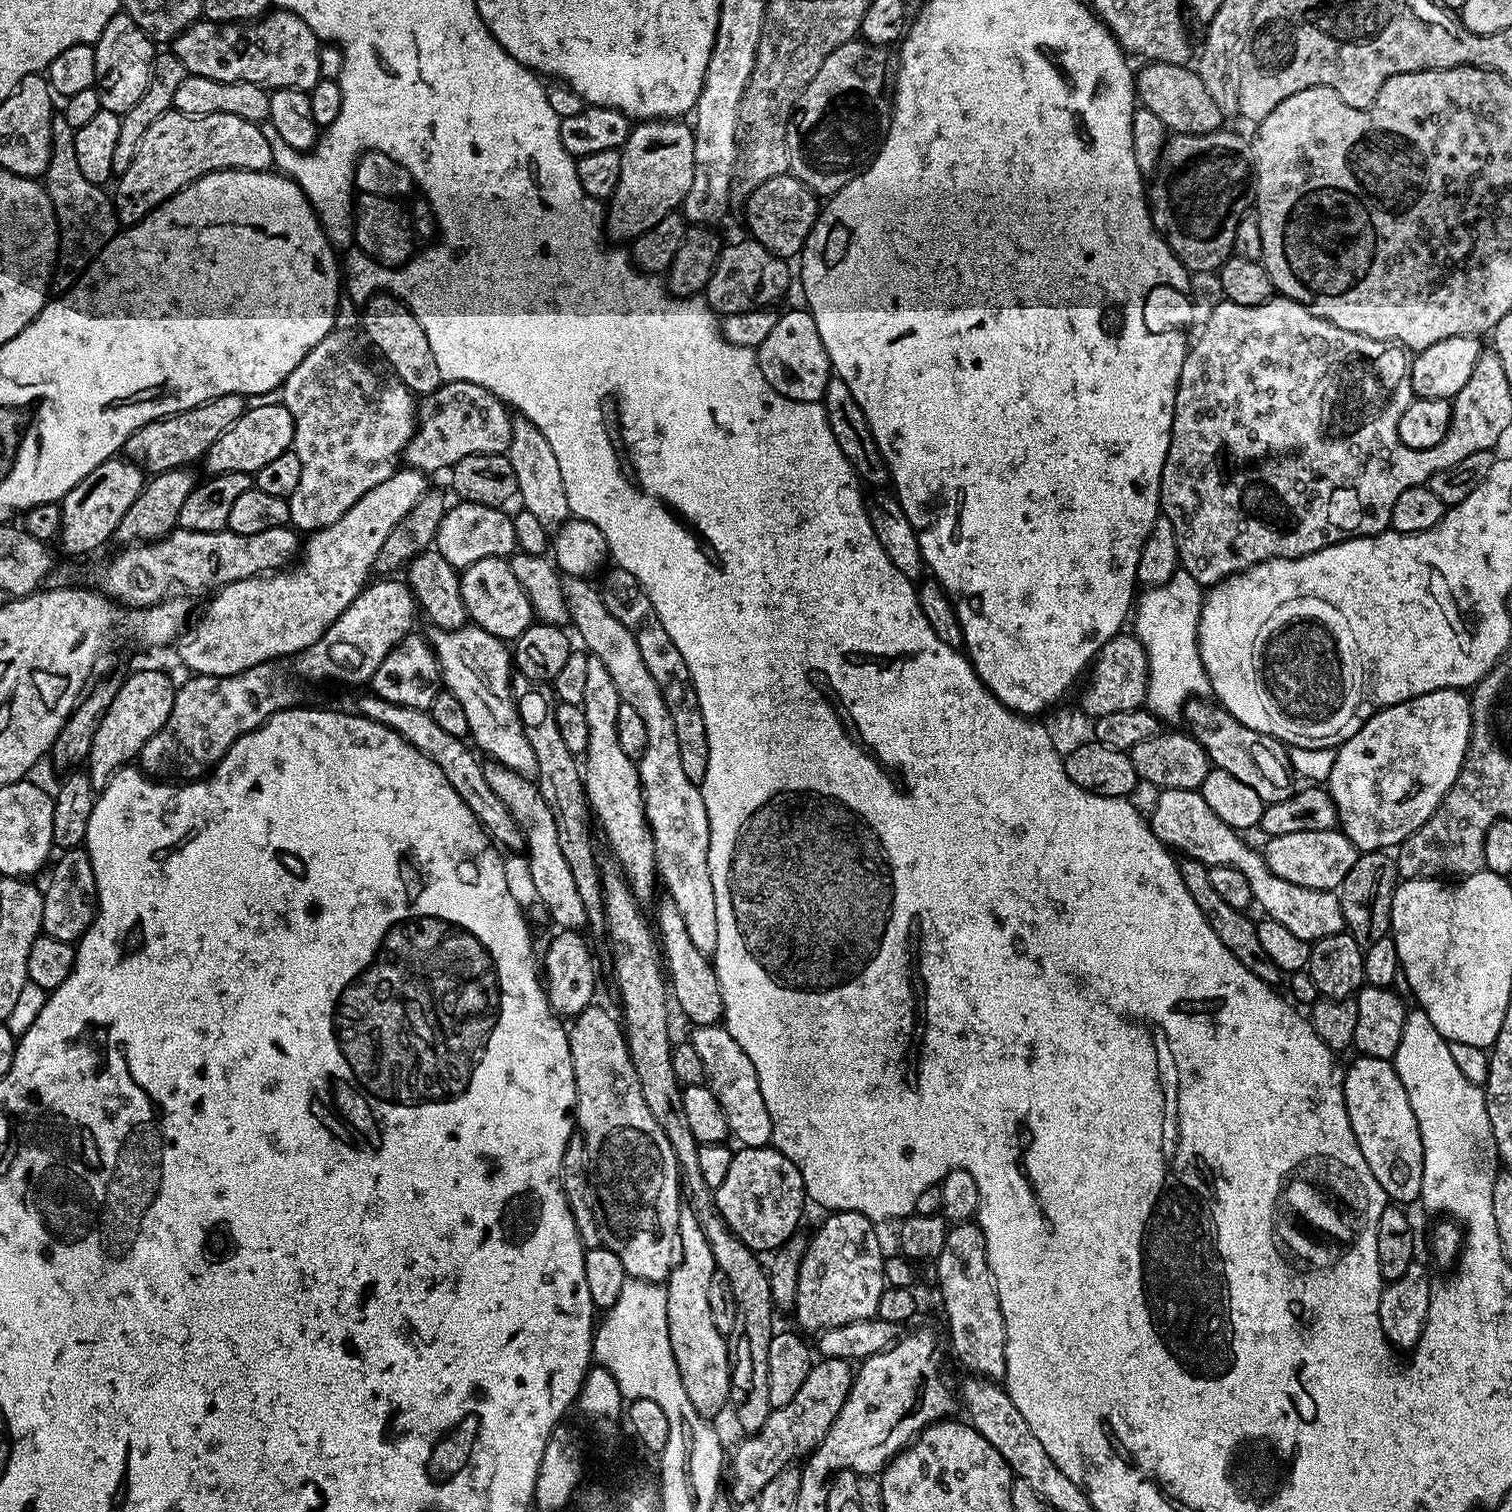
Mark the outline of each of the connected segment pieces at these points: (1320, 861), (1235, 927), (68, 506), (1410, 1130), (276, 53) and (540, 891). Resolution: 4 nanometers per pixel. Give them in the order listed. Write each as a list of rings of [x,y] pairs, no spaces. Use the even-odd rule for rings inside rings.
[[[1339,830],[1269,836],[1266,843],[1262,855],[1274,874],[1286,882],[1294,882],[1294,886],[1317,888],[1323,892],[1339,889],[1342,878],[1350,874],[1350,866],[1354,866],[1358,855],[1358,849]]]
[[[1184,858],[1179,861],[1179,866],[1182,882],[1186,882],[1186,890],[1190,894],[1190,898],[1194,898],[1194,902],[1198,902],[1198,910],[1202,910],[1204,917],[1212,923],[1214,934],[1218,934],[1218,938],[1222,938],[1222,946],[1226,946],[1226,950],[1230,950],[1230,954],[1234,954],[1238,958],[1238,962],[1242,962],[1242,966],[1246,966],[1246,970],[1250,970],[1250,974],[1262,978],[1262,982],[1267,984],[1279,985],[1282,973],[1278,966],[1274,966],[1274,962],[1270,962],[1270,954],[1266,954],[1266,950],[1262,950],[1262,942],[1258,942],[1254,920],[1251,920],[1248,914],[1241,909],[1228,905],[1218,895],[1218,890],[1214,890],[1214,886],[1210,886],[1209,865]]]
[[[113,458],[102,462],[78,486],[74,486],[59,501],[62,522],[58,545],[68,556],[84,556],[87,552],[96,552],[107,540],[111,541],[118,530],[118,522],[134,506],[134,498],[144,488],[146,473],[143,468],[127,458]]]
[[[1357,1055],[1352,1065],[1344,1068],[1344,1101],[1354,1130],[1354,1138],[1378,1178],[1385,1197],[1400,1206],[1417,1203],[1422,1190],[1426,1145],[1420,1133],[1420,1120],[1410,1106],[1404,1077],[1396,1072],[1392,1060]]]
[[[272,10],[251,22],[217,22],[201,18],[181,32],[171,41],[170,51],[186,66],[189,74],[202,78],[214,78],[218,82],[250,82],[259,88],[297,88],[309,92],[318,81],[319,50],[321,41],[317,40],[314,30],[298,18],[298,14],[283,10]]]
[[[495,762],[484,764],[484,777],[490,790],[502,798],[506,810],[510,810],[520,828],[526,852],[528,848],[528,876],[532,879],[532,888],[548,907],[549,914],[558,924],[556,926],[564,930],[583,929],[587,925],[586,910],[582,906],[582,898],[578,898],[578,886],[574,886],[570,865],[558,847],[558,826],[554,826],[554,814],[550,814],[550,806],[546,806],[542,798],[540,785]]]

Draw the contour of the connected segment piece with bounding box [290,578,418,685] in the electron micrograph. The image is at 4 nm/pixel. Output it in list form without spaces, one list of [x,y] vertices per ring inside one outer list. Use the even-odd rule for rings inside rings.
[[[380,578],[377,584],[372,582],[362,589],[358,598],[354,598],[354,602],[350,602],[350,606],[338,614],[338,618],[323,632],[318,642],[291,657],[293,674],[300,680],[337,680],[340,684],[367,685],[374,670],[382,666],[386,654],[394,651],[397,644],[401,644],[405,636],[413,631],[412,623],[416,620],[416,612],[418,616],[418,601],[412,595],[411,588],[403,579],[396,579],[400,578]]]

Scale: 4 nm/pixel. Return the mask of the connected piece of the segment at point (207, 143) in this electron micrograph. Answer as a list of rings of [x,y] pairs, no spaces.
[[[169,110],[146,130],[146,138],[142,138],[138,154],[134,154],[134,162],[130,162],[115,181],[116,219],[124,226],[137,224],[186,185],[211,172],[227,168],[266,172],[272,167],[270,145],[260,124],[238,118],[238,114],[187,116]]]

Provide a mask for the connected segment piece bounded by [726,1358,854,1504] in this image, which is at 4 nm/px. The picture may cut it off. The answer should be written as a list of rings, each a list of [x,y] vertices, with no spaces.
[[[827,1358],[817,1359],[813,1363],[810,1374],[806,1374],[806,1382],[802,1382],[798,1394],[794,1394],[794,1399],[786,1402],[786,1406],[774,1408],[766,1418],[762,1430],[745,1435],[743,1437],[744,1441],[733,1452],[731,1449],[730,1459],[726,1464],[726,1476],[727,1479],[728,1476],[732,1479],[733,1497],[731,1496],[731,1499],[736,1504],[741,1504],[747,1500],[755,1500],[757,1494],[762,1490],[762,1486],[766,1486],[766,1482],[770,1482],[770,1478],[774,1478],[774,1474],[778,1474],[785,1466],[791,1465],[795,1461],[792,1460],[795,1456],[804,1458],[815,1452],[822,1442],[822,1438],[826,1438],[834,1418],[838,1418],[838,1410],[842,1410],[842,1406],[846,1402],[848,1391],[852,1389],[853,1375],[854,1372],[849,1361]]]

